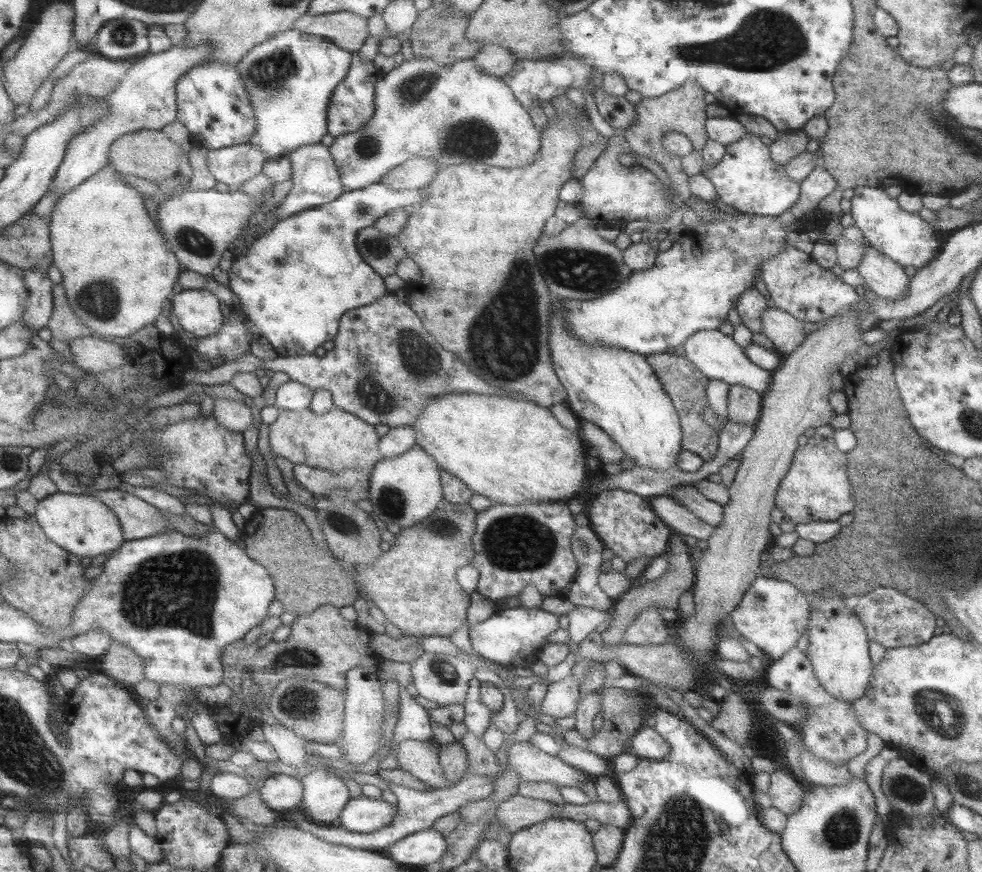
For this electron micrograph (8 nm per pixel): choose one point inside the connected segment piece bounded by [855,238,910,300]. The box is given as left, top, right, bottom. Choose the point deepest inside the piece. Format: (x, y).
(884, 277)

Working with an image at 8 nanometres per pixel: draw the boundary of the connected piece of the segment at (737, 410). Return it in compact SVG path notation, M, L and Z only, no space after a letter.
M729 385L727 420L755 425L761 410L761 395L749 387Z

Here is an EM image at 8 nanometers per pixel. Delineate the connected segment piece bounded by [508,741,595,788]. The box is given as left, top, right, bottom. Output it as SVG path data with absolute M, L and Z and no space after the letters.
M529 741L511 745L508 762L523 781L551 782L564 787L582 788L586 780L593 782L595 779L584 770L538 749Z

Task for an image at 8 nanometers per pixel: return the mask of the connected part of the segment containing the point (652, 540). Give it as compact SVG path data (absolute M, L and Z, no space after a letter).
M623 489L603 490L591 497L588 508L589 525L603 546L610 548L627 564L639 556L651 558L663 555L672 531L661 522L651 508L649 499Z

